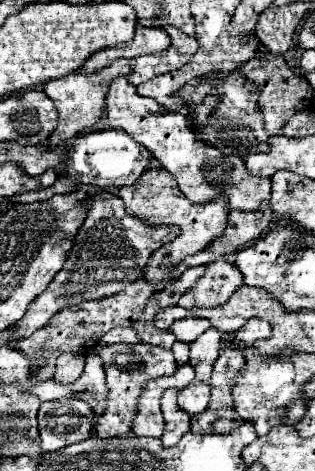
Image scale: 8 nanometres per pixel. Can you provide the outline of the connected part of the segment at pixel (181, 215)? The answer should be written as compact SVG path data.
M146 169L136 183L132 183L128 187L120 187L118 197L124 201L126 213L142 219L144 223L150 223L150 225L178 225L180 227L180 235L172 243L166 243L160 249L156 249L150 255L146 267L142 269L144 281L150 283L150 285L156 285L156 289L164 289L164 287L174 285L180 279L178 273L174 273L178 269L178 265L186 257L206 249L226 229L228 207L224 205L224 201L212 201L212 203L204 203L204 205L190 205L186 201L184 193L180 193L178 185L176 185L176 179L166 169Z

